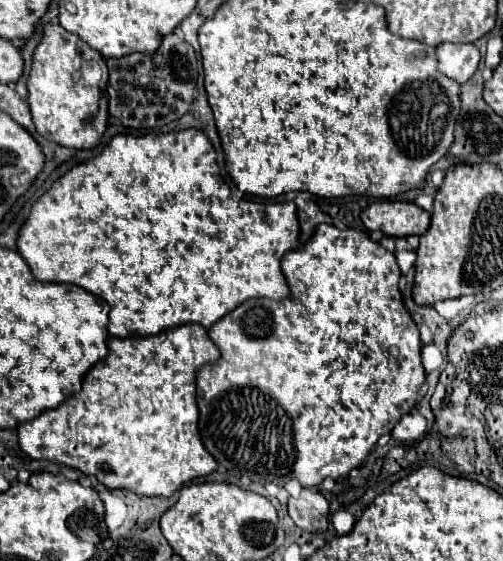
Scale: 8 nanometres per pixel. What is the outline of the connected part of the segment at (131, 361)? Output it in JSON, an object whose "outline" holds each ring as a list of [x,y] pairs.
{"outline":[[[188,323],[188,325],[172,327],[172,329],[166,329],[166,331],[158,333],[158,335],[148,335],[148,337],[126,337],[126,339],[110,337],[108,339],[108,351],[110,351],[108,357],[104,361],[98,361],[84,375],[82,389],[78,393],[68,397],[68,401],[60,403],[58,407],[40,413],[36,419],[20,423],[20,427],[18,427],[18,445],[20,445],[20,449],[24,449],[24,453],[30,455],[32,459],[48,459],[48,461],[64,463],[68,467],[74,467],[74,469],[86,473],[86,475],[94,475],[100,483],[104,483],[110,489],[128,489],[128,491],[134,491],[138,495],[164,495],[164,497],[170,497],[184,483],[188,483],[188,481],[192,481],[196,477],[206,477],[208,473],[212,473],[216,469],[216,461],[204,449],[204,445],[200,441],[200,433],[198,433],[198,407],[196,407],[196,371],[202,365],[214,363],[220,357],[220,351],[210,341],[206,329],[196,325],[196,323]]]}

